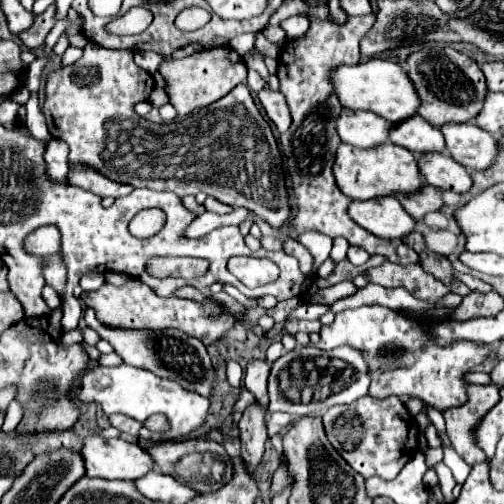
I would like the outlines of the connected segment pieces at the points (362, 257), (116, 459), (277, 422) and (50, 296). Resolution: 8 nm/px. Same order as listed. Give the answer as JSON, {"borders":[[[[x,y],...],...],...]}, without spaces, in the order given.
{"borders":[[[[352,245],[350,249],[348,249],[348,259],[354,263],[354,265],[362,265],[364,261],[368,261],[368,253],[362,249],[362,247],[358,247],[358,245]]],[[[88,435],[82,447],[86,475],[102,479],[140,479],[154,469],[154,461],[136,441],[116,437],[104,441]]],[[[270,413],[268,423],[266,423],[266,427],[268,427],[268,435],[274,437],[274,435],[280,433],[284,427],[288,427],[292,421],[294,421],[294,417],[288,415],[288,413]]],[[[48,285],[43,288],[42,297],[51,310],[56,309],[61,304],[61,300],[56,291]]]]}

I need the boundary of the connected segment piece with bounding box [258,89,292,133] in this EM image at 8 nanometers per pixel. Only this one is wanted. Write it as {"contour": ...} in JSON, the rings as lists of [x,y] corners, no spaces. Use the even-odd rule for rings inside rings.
{"contour":[[[262,89],[258,93],[258,99],[260,99],[266,115],[270,117],[270,121],[276,125],[278,133],[284,133],[290,127],[290,123],[292,123],[290,109],[286,105],[284,95],[278,93],[278,91],[266,91],[266,89]]]}

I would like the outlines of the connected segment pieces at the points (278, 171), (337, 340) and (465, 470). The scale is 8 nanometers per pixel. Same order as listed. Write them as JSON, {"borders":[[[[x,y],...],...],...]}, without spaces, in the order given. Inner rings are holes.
{"borders":[[[[90,43],[90,55],[82,55],[66,69],[56,69],[50,73],[42,113],[46,115],[52,137],[68,143],[68,165],[88,165],[112,181],[132,187],[146,187],[152,191],[172,191],[178,197],[204,191],[226,205],[254,211],[272,227],[288,225],[292,209],[288,203],[280,147],[246,85],[234,87],[224,99],[202,107],[194,115],[188,115],[188,119],[172,123],[152,123],[136,115],[134,105],[142,99],[148,99],[150,89],[154,89],[154,79],[134,63],[132,51],[112,51],[96,43]]],[[[362,305],[336,313],[334,323],[322,327],[320,341],[324,341],[324,349],[350,345],[364,353],[370,373],[368,393],[372,397],[386,399],[390,395],[410,395],[422,399],[426,405],[438,411],[464,405],[468,399],[466,375],[474,367],[482,365],[490,355],[488,345],[466,339],[458,339],[440,347],[430,335],[424,333],[422,319],[382,305]]],[[[444,447],[444,463],[452,469],[456,483],[464,483],[466,477],[470,475],[470,471],[472,471],[472,467],[460,455],[456,455],[454,449],[448,449],[448,447]]]]}

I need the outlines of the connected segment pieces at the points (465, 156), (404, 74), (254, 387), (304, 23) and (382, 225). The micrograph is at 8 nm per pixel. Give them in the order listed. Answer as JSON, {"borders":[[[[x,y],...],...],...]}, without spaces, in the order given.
{"borders":[[[[450,123],[448,127],[440,127],[440,131],[444,133],[448,153],[464,167],[484,171],[496,163],[498,141],[476,123]]],[[[368,59],[356,67],[338,67],[332,73],[332,83],[344,107],[372,111],[392,123],[402,123],[414,117],[420,107],[420,97],[414,83],[408,77],[408,71],[402,65],[392,63],[392,61]]],[[[250,361],[248,367],[246,367],[246,373],[244,373],[244,387],[256,397],[256,401],[262,405],[262,407],[268,407],[268,391],[266,391],[266,383],[268,383],[268,363],[266,361]]],[[[290,17],[290,19],[282,21],[282,29],[286,31],[288,39],[304,37],[306,31],[310,29],[310,19],[306,19],[306,17]]],[[[396,197],[372,199],[368,203],[350,203],[350,217],[370,233],[382,239],[404,239],[388,235],[410,235],[416,221],[406,213]]]]}

